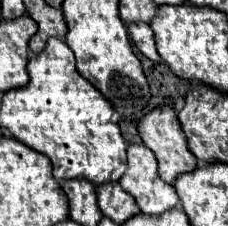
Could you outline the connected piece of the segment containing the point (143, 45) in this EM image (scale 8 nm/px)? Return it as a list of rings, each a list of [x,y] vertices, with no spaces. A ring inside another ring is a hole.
[[[129,22],[129,24],[125,24],[125,28],[127,28],[131,40],[135,42],[135,46],[137,46],[147,58],[151,58],[151,60],[155,60],[155,62],[161,60],[159,54],[157,54],[157,50],[155,50],[153,30],[151,30],[147,24],[143,24],[143,22]]]

